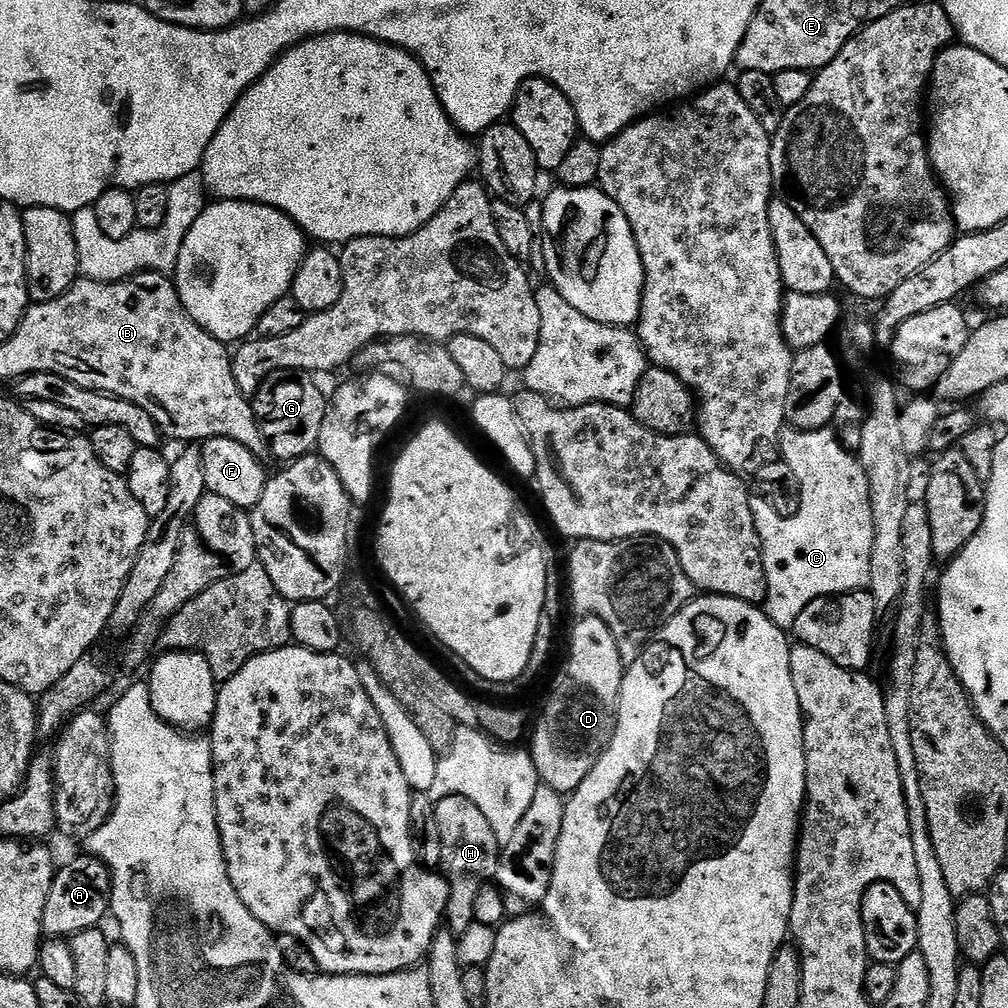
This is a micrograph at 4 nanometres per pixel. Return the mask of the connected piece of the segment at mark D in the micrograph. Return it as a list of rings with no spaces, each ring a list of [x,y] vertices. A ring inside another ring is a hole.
[[[581,615],[579,619],[572,628],[568,661],[549,690],[540,717],[535,717],[530,728],[530,753],[540,783],[562,794],[576,792],[608,749],[616,729],[616,708],[626,671],[610,626],[596,616]]]

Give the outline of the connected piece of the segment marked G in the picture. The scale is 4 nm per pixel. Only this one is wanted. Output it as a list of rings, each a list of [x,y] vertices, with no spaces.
[[[282,368],[267,376],[251,397],[252,413],[256,415],[262,438],[268,444],[269,453],[284,460],[280,462],[291,462],[309,455],[319,445],[328,400],[312,380],[315,379],[309,373]]]

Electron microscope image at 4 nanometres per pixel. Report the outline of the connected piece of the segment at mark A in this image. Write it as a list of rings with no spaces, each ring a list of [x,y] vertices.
[[[83,854],[77,860],[72,860],[69,864],[60,864],[56,870],[56,877],[52,880],[50,894],[46,898],[46,910],[42,910],[42,933],[48,938],[71,938],[84,932],[88,928],[103,925],[110,912],[110,901],[112,899],[112,874],[108,867],[97,860],[91,854]]]

